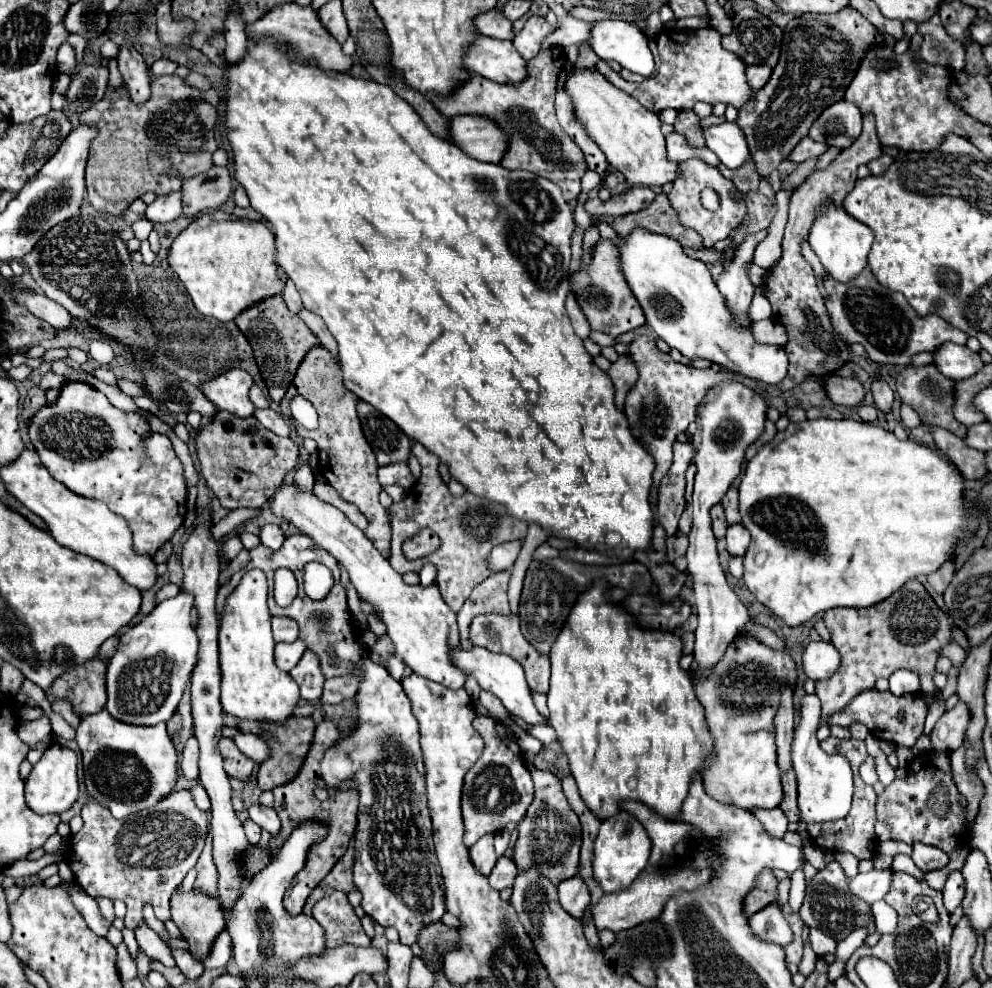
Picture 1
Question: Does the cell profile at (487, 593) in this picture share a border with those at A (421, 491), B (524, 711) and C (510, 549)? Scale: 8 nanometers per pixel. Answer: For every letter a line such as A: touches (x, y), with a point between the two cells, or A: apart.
A: touches (471, 591)
B: touches (465, 649)
C: touches (500, 571)

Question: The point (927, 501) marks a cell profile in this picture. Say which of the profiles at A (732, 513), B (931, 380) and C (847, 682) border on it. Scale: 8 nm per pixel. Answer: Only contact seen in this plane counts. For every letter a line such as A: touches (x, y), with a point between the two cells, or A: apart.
A: touches (738, 506)
B: touches (924, 443)
C: touches (872, 605)

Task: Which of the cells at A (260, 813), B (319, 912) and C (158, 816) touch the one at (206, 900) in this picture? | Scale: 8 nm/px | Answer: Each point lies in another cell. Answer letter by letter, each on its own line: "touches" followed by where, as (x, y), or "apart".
A: apart
B: apart
C: touches (169, 903)

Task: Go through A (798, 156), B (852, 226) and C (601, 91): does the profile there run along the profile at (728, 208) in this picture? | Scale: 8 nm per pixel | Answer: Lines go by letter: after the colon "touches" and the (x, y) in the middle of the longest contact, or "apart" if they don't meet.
A: apart
B: apart
C: touches (677, 173)

